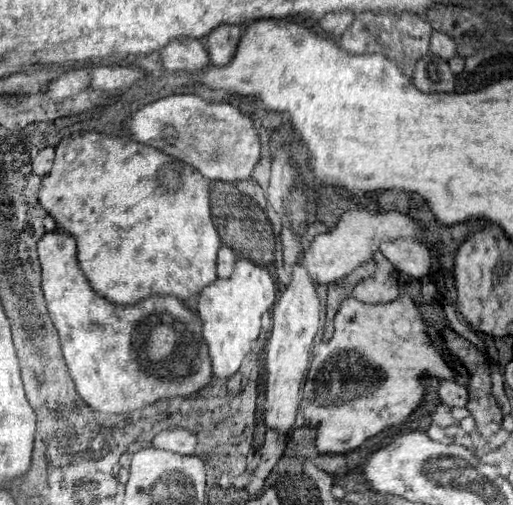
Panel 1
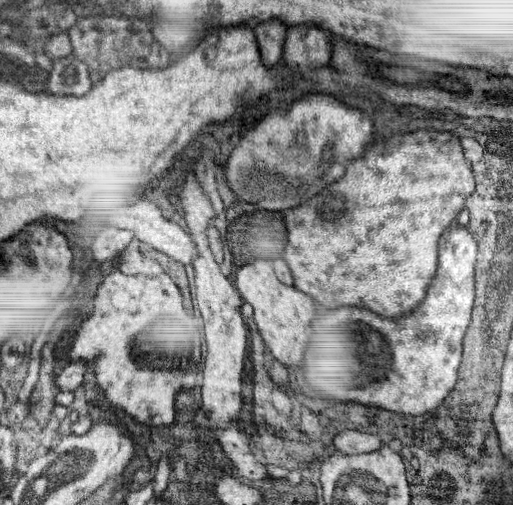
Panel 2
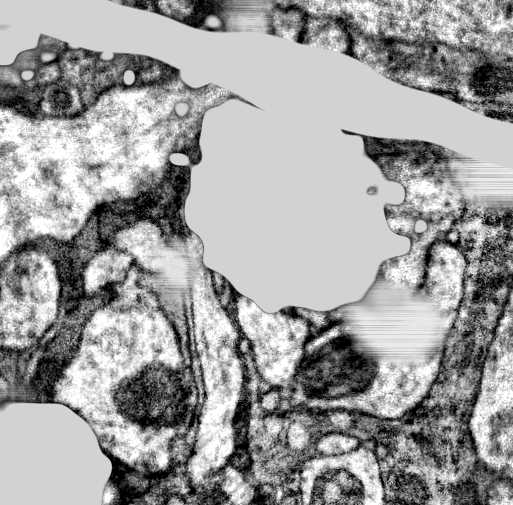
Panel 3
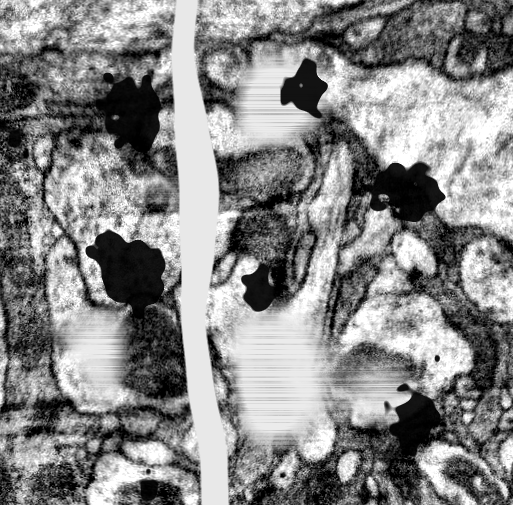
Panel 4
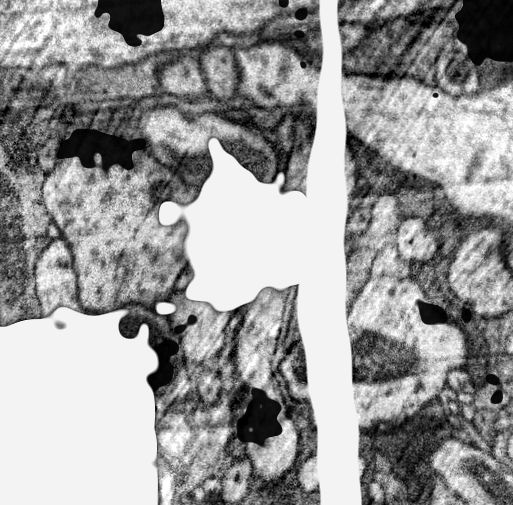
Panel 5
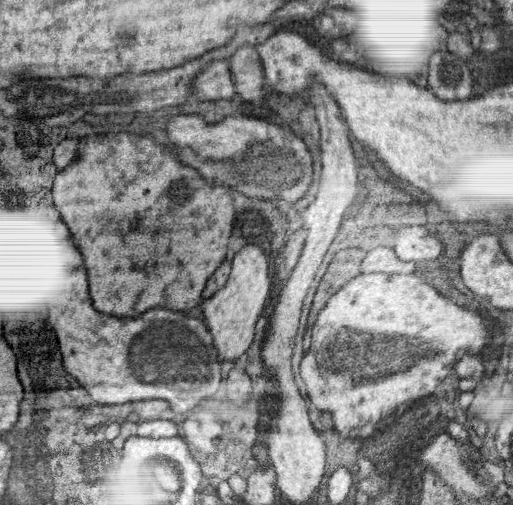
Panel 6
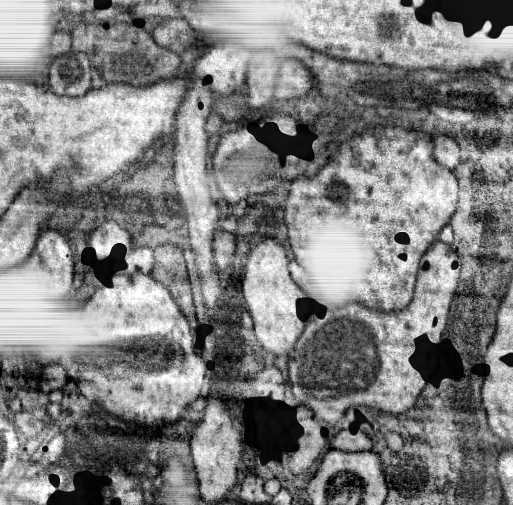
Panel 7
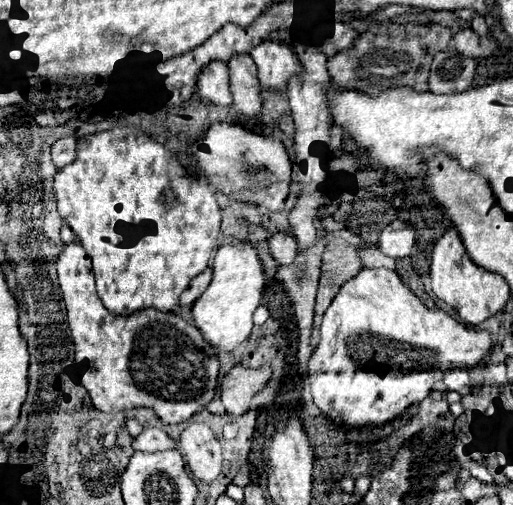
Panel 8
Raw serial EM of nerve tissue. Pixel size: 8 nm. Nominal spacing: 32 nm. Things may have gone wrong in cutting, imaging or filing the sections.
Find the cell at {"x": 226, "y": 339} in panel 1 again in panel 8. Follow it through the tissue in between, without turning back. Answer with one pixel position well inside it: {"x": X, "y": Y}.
{"x": 223, "y": 311}

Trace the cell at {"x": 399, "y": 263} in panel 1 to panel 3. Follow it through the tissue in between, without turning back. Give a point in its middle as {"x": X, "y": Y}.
{"x": 107, "y": 267}

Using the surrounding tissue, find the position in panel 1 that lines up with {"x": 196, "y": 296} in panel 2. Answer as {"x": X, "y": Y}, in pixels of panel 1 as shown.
{"x": 320, "y": 317}

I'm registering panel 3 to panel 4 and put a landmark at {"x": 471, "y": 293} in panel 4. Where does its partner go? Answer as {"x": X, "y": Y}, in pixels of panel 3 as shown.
{"x": 50, "y": 314}

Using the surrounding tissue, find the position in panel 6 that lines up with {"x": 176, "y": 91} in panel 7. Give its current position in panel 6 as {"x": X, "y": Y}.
{"x": 339, "y": 80}

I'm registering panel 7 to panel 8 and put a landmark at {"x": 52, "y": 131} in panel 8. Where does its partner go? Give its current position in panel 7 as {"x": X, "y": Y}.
{"x": 454, "y": 128}

